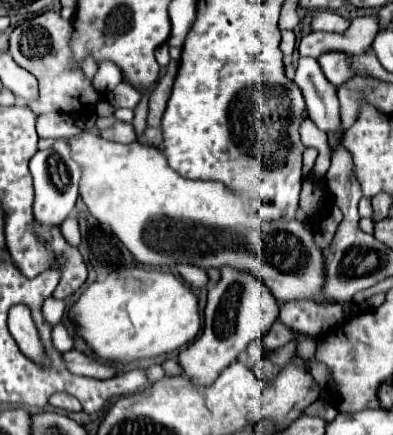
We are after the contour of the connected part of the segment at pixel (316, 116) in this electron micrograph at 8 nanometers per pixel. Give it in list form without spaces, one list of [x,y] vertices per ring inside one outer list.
[[[300,58],[296,66],[294,82],[300,86],[308,116],[322,132],[334,132],[342,128],[340,102],[336,88],[324,78],[316,58]]]

